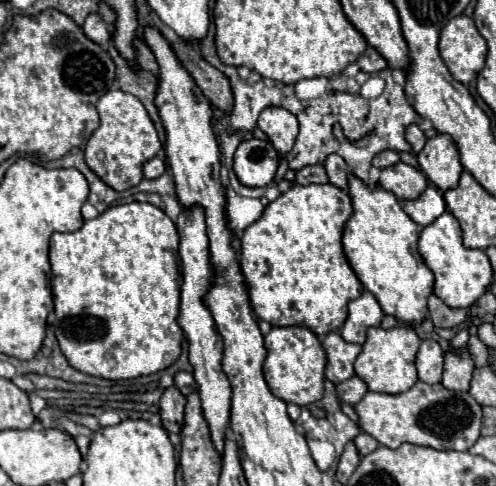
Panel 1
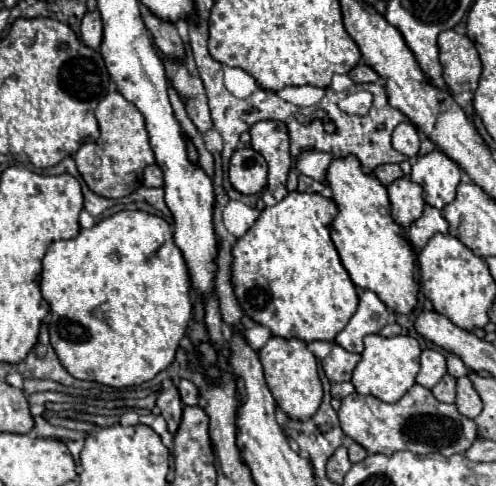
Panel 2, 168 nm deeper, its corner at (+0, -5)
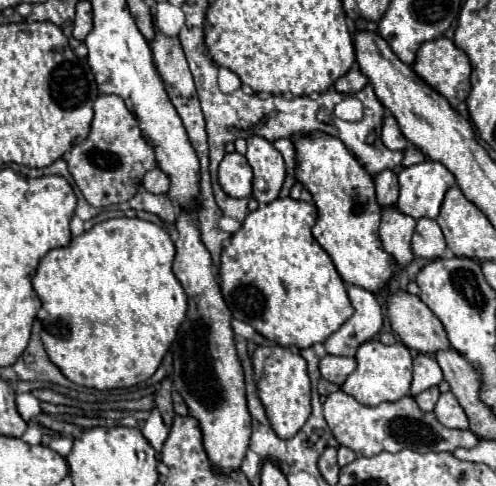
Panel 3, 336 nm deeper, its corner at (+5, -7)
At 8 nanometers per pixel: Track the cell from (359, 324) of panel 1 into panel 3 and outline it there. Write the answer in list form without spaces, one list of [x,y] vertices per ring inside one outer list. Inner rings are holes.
[[[351,285],[347,293],[355,307],[355,313],[323,345],[331,355],[355,357],[357,347],[381,331],[383,311],[377,297],[367,289]]]

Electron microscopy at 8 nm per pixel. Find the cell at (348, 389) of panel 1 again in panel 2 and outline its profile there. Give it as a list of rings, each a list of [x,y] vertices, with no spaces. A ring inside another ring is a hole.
[[[334,383],[330,393],[332,393],[332,397],[336,397],[336,399],[344,399],[344,397],[348,397],[348,395],[354,393],[354,385],[352,385],[352,383]]]

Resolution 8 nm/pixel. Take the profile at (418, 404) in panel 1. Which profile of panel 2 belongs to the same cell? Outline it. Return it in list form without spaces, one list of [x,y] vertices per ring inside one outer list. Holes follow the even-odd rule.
[[[414,385],[396,403],[384,403],[370,395],[352,393],[342,399],[342,405],[338,409],[338,419],[342,431],[348,437],[352,437],[358,445],[362,445],[368,453],[392,455],[400,449],[406,449],[420,455],[440,453],[450,457],[454,453],[464,453],[478,437],[472,419],[460,415],[456,405],[438,403],[434,395],[422,385]]]

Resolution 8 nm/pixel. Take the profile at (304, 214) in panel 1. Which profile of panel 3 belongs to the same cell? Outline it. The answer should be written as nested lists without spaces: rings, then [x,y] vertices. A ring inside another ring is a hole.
[[[291,197],[275,199],[273,203],[267,203],[249,213],[241,229],[231,237],[221,253],[219,281],[225,303],[231,309],[233,317],[249,323],[257,333],[283,347],[295,345],[299,349],[305,349],[315,343],[323,343],[355,311],[347,297],[345,281],[337,273],[331,257],[311,233],[315,221],[317,207],[313,203],[295,201]]]

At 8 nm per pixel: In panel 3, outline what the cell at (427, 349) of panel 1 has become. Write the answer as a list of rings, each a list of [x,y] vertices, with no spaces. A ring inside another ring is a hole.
[[[421,353],[413,359],[413,381],[411,381],[411,395],[417,395],[429,387],[435,387],[443,381],[443,371],[439,367],[439,363]]]

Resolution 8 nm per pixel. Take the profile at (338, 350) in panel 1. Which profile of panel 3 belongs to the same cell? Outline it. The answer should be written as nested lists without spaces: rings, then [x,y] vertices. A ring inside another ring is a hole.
[[[325,355],[319,361],[319,369],[323,379],[341,385],[349,373],[353,373],[357,367],[357,361],[353,357],[337,357],[337,355]]]

